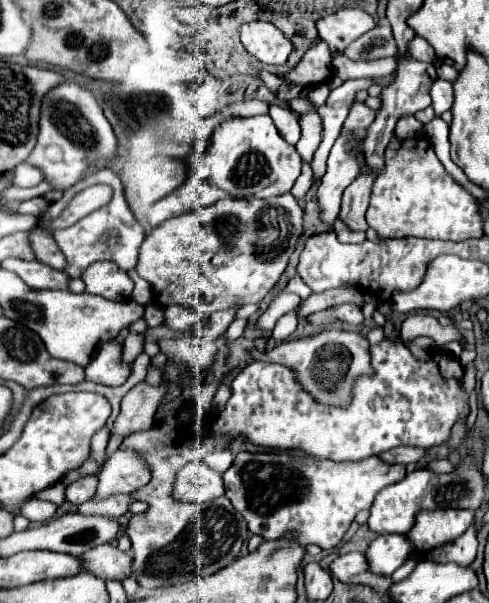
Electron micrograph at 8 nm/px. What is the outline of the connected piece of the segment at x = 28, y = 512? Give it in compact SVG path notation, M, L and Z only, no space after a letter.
M32 498L22 506L22 516L32 522L48 522L56 514L56 504L46 504L44 500Z

